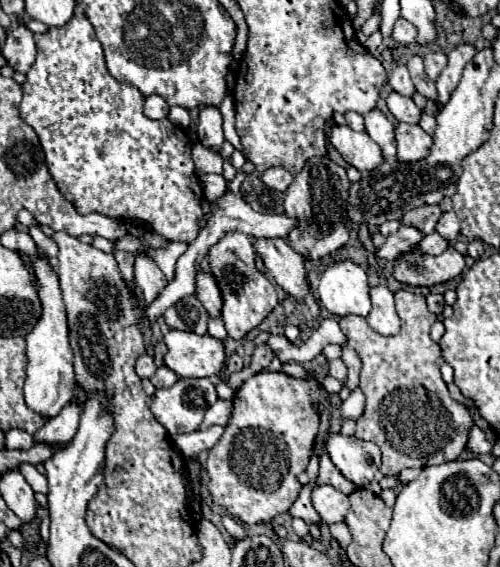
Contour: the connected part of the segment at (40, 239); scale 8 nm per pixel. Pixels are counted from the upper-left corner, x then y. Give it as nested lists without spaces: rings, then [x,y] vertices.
[[[39,224],[29,228],[29,234],[38,248],[47,254],[48,258],[58,255],[59,249],[57,244],[43,233]]]

